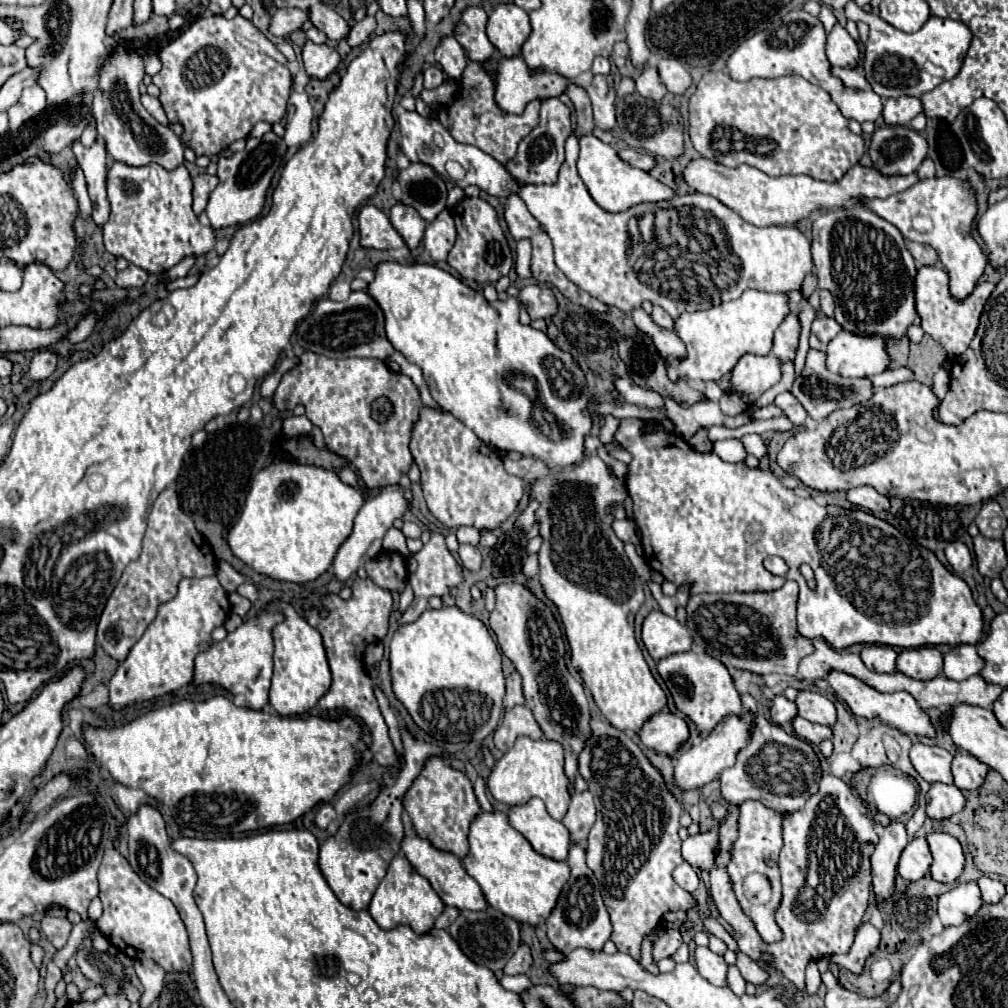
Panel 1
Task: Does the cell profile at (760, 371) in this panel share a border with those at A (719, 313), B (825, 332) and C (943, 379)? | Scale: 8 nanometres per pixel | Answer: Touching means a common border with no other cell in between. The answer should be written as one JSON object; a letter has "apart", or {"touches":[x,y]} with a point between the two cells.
{"A":{"touches":[746,354]},"B":"apart","C":"apart"}

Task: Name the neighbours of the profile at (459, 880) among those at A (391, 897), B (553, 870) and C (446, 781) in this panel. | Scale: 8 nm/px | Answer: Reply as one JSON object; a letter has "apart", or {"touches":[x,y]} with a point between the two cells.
{"A":{"touches":[424,877]},"B":{"touches":[476,881]},"C":{"touches":[439,848]}}

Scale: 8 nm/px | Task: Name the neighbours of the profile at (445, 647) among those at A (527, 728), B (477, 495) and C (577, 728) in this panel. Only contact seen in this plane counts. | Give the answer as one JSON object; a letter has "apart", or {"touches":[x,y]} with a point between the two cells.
{"A":{"touches":[498,722]},"B":"apart","C":{"touches":[495,641]}}

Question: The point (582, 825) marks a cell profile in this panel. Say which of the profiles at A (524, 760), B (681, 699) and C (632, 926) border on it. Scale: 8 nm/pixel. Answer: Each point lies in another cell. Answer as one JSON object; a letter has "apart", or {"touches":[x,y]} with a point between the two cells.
{"A":{"touches":[568,806]},"B":"apart","C":{"touches":[595,813]}}

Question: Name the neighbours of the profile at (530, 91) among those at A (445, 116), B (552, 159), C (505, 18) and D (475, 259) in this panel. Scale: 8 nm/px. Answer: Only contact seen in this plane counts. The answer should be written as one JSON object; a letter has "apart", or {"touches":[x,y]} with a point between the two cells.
{"A":{"touches":[495,93]},"B":{"touches":[549,97]},"C":{"touches":[507,55]},"D":"apart"}

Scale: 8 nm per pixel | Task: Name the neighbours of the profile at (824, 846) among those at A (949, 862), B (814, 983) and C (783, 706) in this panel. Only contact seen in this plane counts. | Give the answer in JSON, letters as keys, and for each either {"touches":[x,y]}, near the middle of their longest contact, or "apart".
{"A":"apart","B":{"touches":[804,971]},"C":"apart"}

